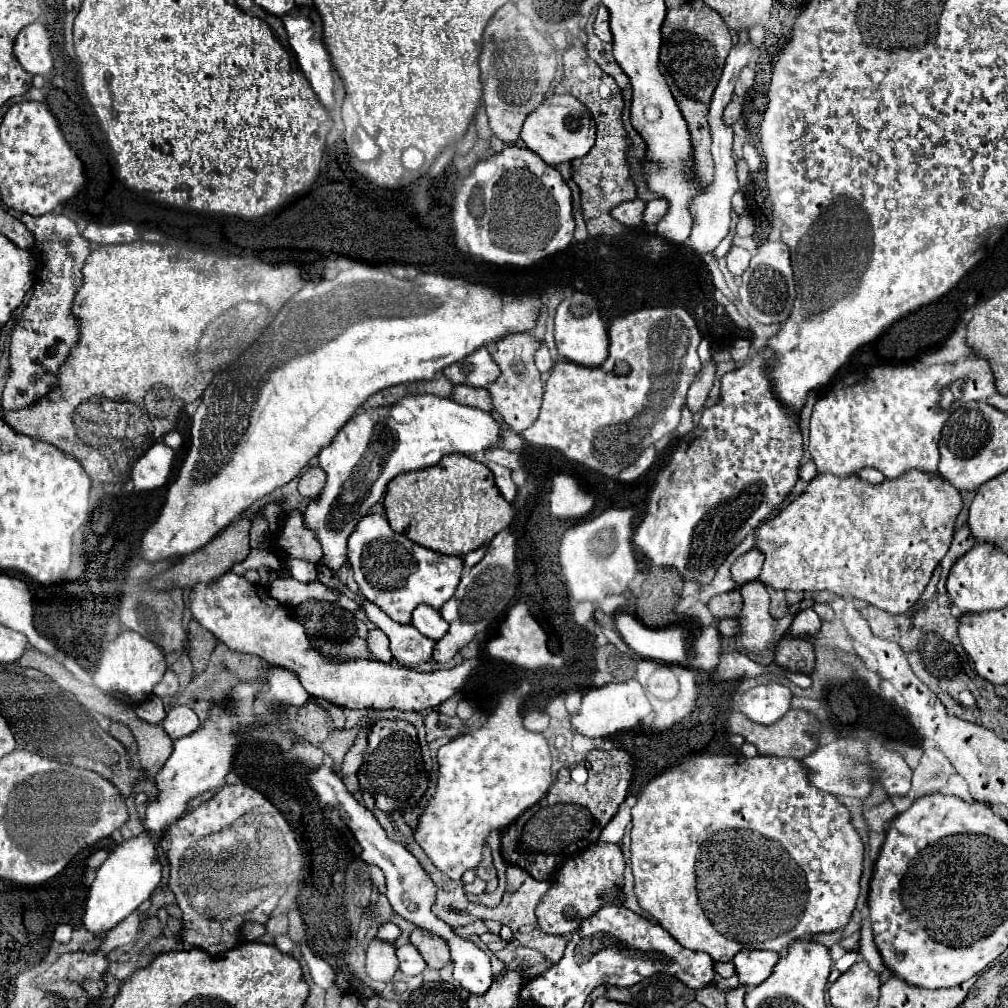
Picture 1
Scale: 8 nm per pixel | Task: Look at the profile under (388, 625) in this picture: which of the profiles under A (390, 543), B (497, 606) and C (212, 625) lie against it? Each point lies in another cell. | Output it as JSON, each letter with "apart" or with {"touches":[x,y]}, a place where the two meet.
{"A":{"touches":[384,611]},"B":{"touches":[432,650]},"C":{"touches":[405,666]}}

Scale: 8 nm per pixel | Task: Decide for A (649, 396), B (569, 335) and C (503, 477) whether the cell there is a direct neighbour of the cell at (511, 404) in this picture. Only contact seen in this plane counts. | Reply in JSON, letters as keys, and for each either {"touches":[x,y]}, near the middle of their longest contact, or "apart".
{"A":{"touches":[539,409]},"B":"apart","C":"apart"}

